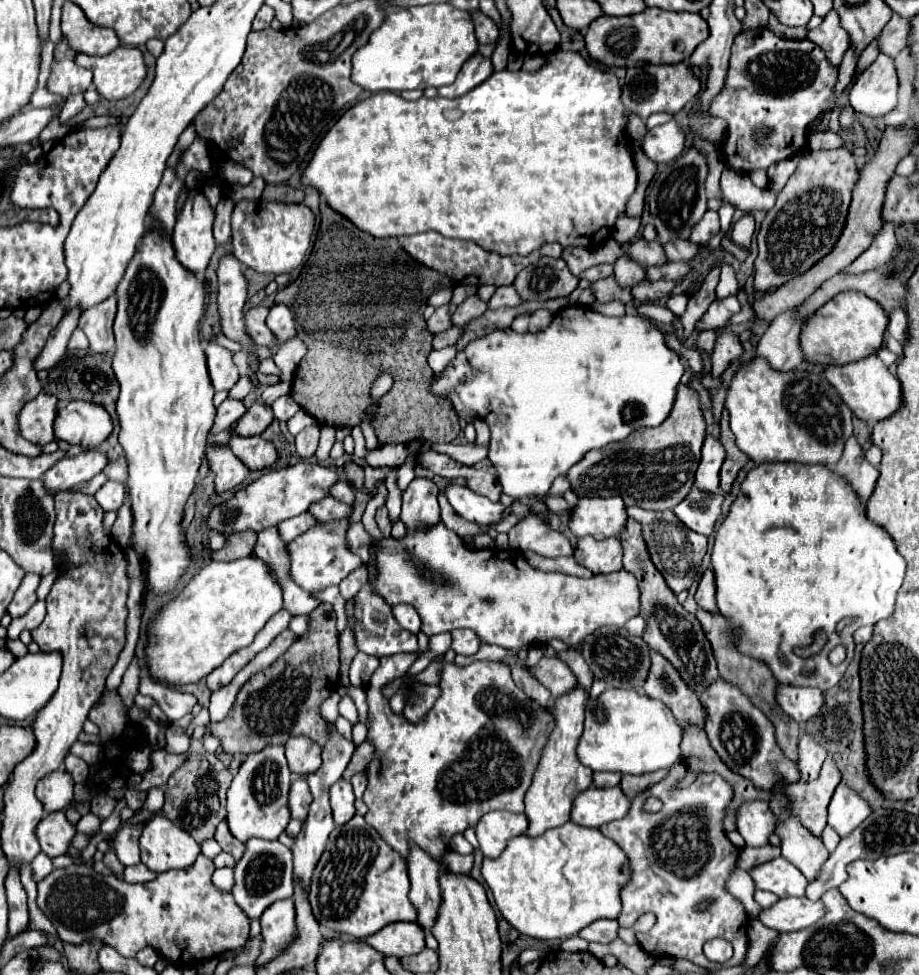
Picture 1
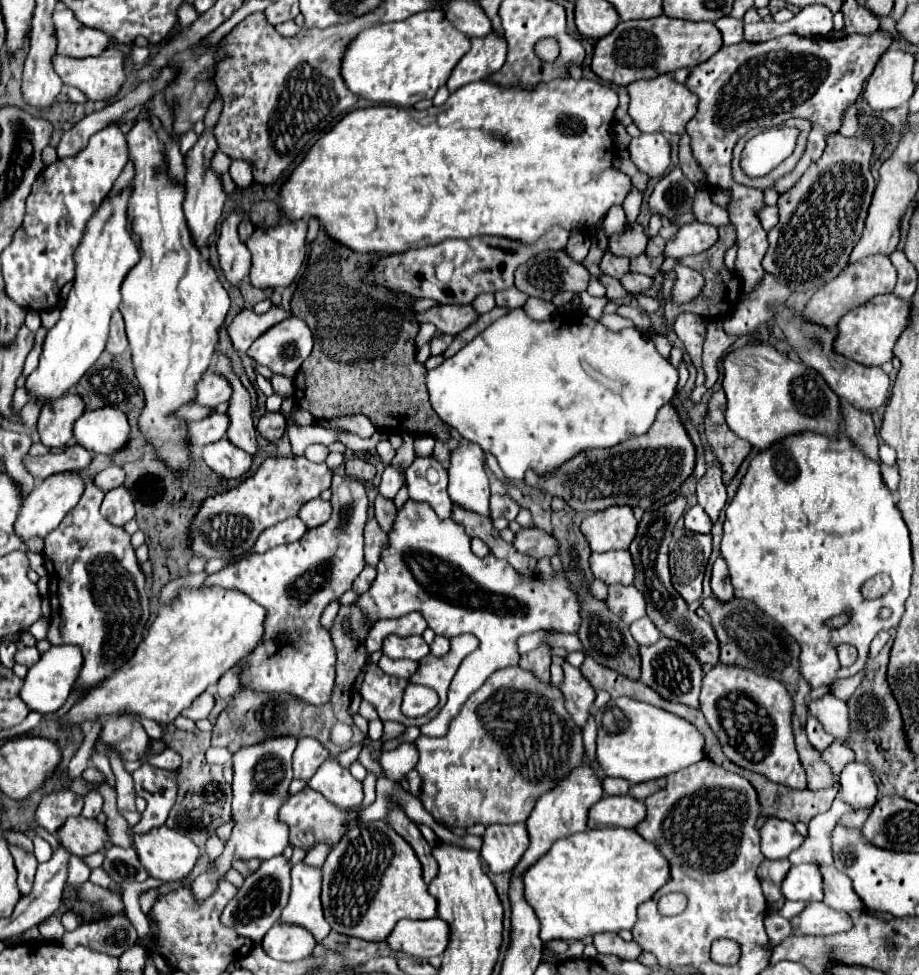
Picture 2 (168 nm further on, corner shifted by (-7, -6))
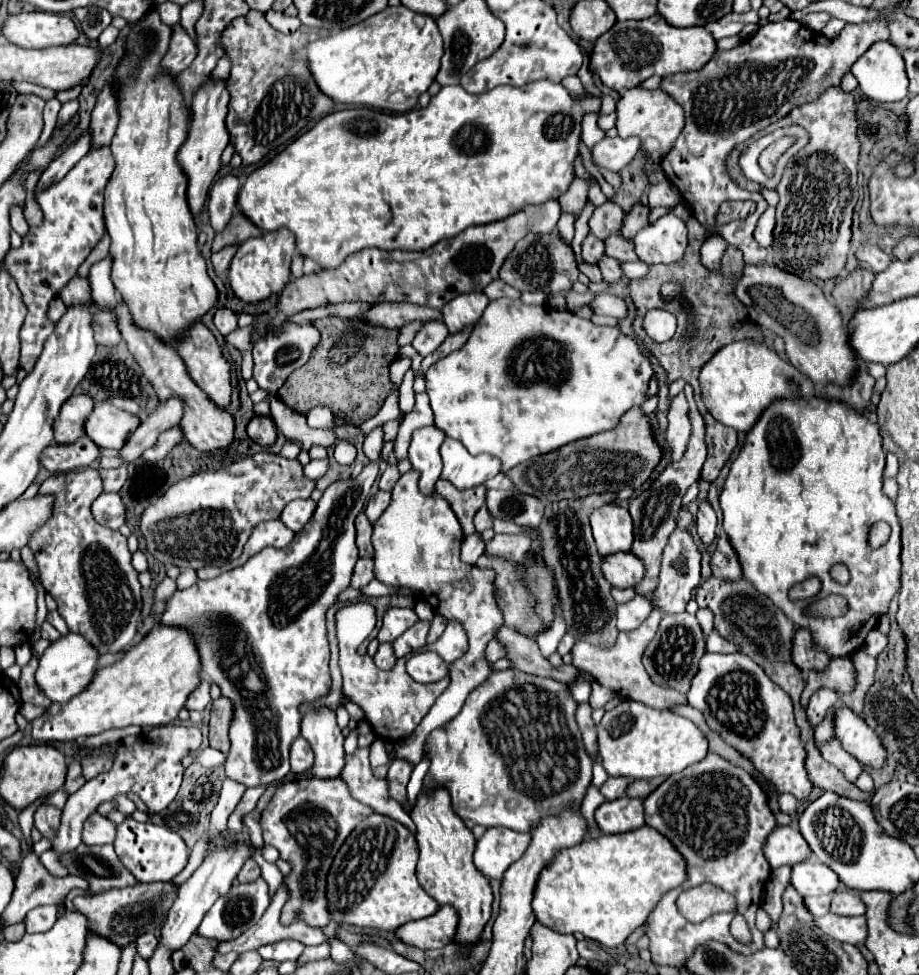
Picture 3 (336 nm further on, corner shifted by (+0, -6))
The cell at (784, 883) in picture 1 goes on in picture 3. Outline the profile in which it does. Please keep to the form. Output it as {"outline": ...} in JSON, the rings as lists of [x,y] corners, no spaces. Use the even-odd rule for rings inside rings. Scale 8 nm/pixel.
{"outline":[[[806,861],[806,863],[796,863],[792,867],[790,875],[790,885],[802,895],[824,895],[832,893],[838,889],[838,877],[822,863],[818,861]]]}

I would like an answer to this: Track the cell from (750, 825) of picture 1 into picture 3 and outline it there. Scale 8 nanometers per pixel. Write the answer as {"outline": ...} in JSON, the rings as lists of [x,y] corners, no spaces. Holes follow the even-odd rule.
{"outline":[[[778,825],[766,837],[764,855],[772,867],[780,867],[780,865],[796,865],[808,859],[812,853],[798,829],[794,829],[792,825]]]}

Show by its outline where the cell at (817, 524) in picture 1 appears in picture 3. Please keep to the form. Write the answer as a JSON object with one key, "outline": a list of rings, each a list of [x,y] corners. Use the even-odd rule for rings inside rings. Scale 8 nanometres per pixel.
{"outline":[[[816,397],[814,401],[778,401],[778,405],[762,413],[758,425],[754,425],[754,429],[746,435],[740,455],[732,463],[728,479],[724,483],[724,491],[720,495],[720,507],[724,513],[722,529],[738,555],[738,561],[742,565],[742,577],[752,583],[758,593],[766,595],[778,609],[782,609],[782,613],[796,627],[808,629],[818,649],[822,649],[830,659],[856,653],[864,645],[866,635],[888,613],[890,601],[900,589],[900,523],[894,503],[882,493],[884,457],[886,453],[882,449],[878,423],[868,421],[864,413],[856,413],[854,409],[836,401],[822,401],[820,397]],[[872,497],[876,497],[876,519],[868,515]],[[838,505],[848,507],[848,511],[860,511],[862,521],[856,521],[846,511],[838,511]],[[878,521],[886,521],[892,527],[892,533],[884,545],[872,547],[868,543],[868,535],[872,525]],[[836,563],[848,567],[848,585],[838,585],[830,577],[830,569]],[[810,577],[820,579],[820,597],[838,593],[848,599],[848,613],[844,617],[806,619],[802,615],[802,603],[788,599],[790,587]]]}

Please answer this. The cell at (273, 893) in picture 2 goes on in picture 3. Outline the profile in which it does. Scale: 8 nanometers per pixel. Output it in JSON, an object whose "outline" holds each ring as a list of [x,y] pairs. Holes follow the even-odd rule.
{"outline":[[[262,877],[250,883],[238,883],[236,887],[230,887],[230,891],[210,907],[210,911],[202,919],[202,925],[198,927],[198,933],[202,937],[210,937],[218,941],[230,941],[242,935],[246,929],[250,929],[250,925],[254,925],[264,915],[268,905],[270,905],[270,889]]]}

